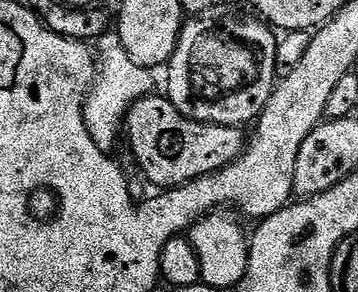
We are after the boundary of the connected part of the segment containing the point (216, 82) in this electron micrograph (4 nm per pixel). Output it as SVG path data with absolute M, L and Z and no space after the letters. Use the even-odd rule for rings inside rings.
M228 16L221 24L210 18L192 18L180 31L178 46L166 65L168 72L168 100L186 118L200 124L229 124L231 126L251 125L259 121L264 108L270 102L272 89L278 83L276 76L276 36L277 33L259 18L239 20Z

